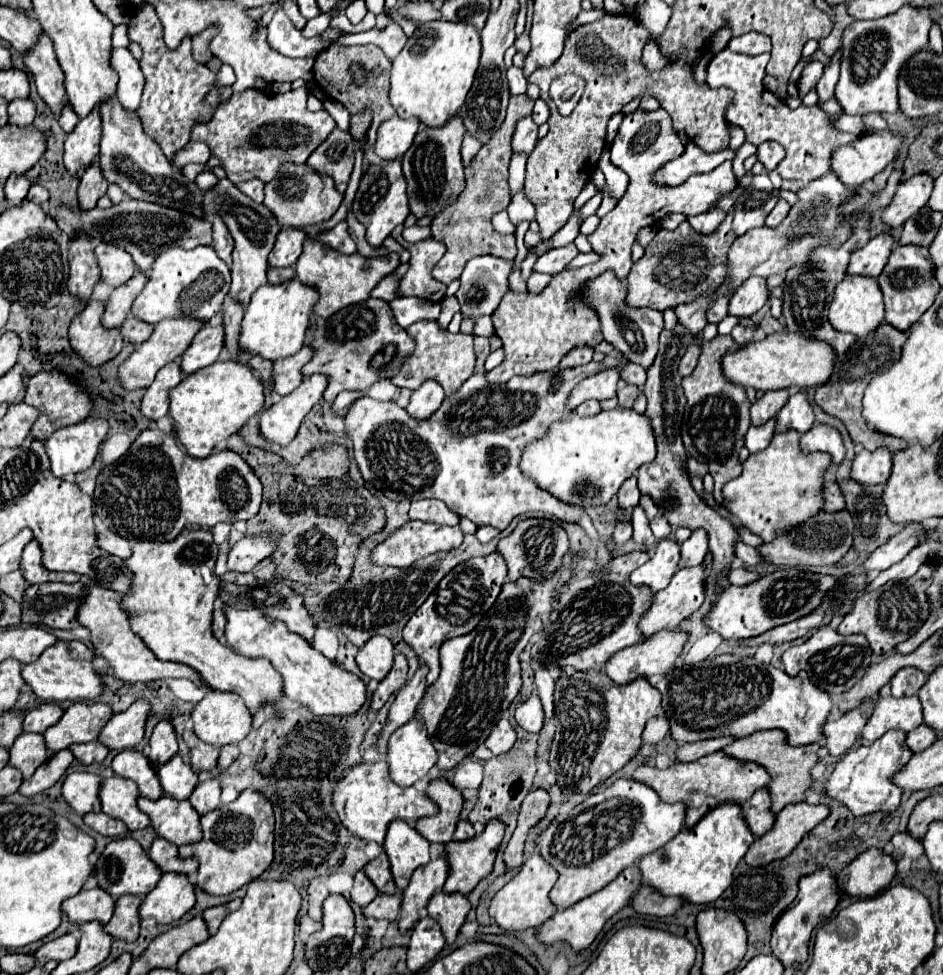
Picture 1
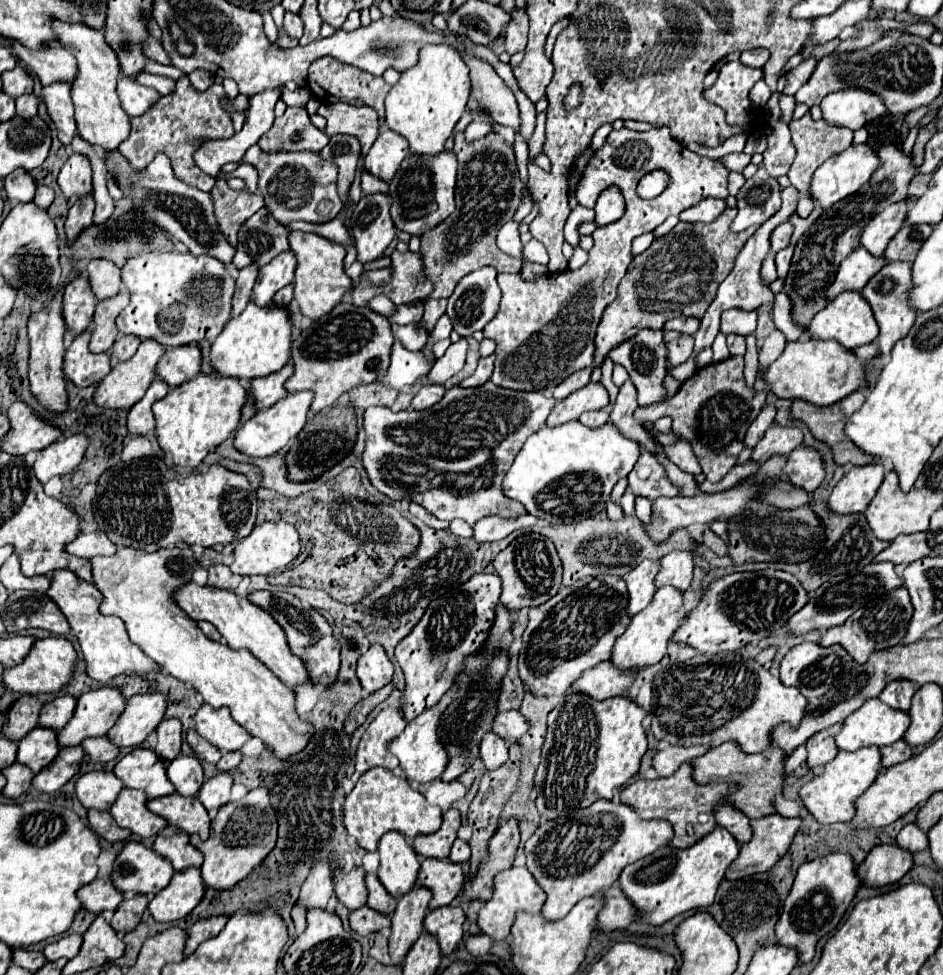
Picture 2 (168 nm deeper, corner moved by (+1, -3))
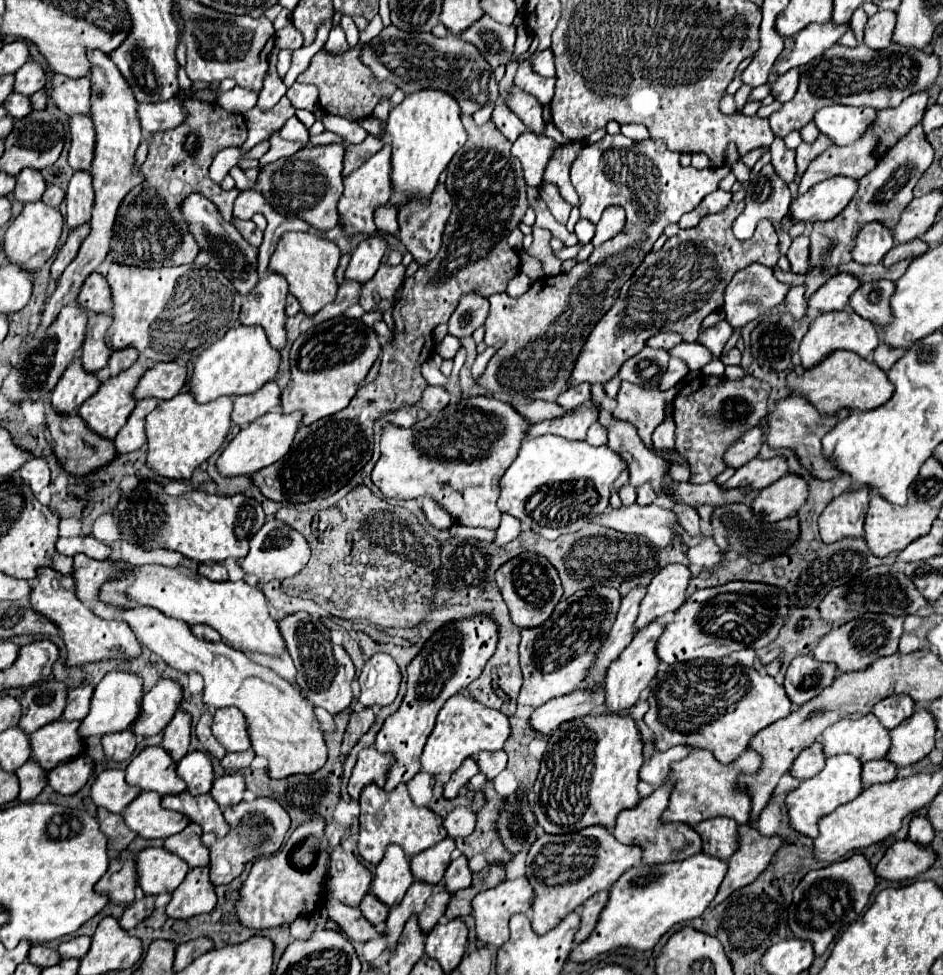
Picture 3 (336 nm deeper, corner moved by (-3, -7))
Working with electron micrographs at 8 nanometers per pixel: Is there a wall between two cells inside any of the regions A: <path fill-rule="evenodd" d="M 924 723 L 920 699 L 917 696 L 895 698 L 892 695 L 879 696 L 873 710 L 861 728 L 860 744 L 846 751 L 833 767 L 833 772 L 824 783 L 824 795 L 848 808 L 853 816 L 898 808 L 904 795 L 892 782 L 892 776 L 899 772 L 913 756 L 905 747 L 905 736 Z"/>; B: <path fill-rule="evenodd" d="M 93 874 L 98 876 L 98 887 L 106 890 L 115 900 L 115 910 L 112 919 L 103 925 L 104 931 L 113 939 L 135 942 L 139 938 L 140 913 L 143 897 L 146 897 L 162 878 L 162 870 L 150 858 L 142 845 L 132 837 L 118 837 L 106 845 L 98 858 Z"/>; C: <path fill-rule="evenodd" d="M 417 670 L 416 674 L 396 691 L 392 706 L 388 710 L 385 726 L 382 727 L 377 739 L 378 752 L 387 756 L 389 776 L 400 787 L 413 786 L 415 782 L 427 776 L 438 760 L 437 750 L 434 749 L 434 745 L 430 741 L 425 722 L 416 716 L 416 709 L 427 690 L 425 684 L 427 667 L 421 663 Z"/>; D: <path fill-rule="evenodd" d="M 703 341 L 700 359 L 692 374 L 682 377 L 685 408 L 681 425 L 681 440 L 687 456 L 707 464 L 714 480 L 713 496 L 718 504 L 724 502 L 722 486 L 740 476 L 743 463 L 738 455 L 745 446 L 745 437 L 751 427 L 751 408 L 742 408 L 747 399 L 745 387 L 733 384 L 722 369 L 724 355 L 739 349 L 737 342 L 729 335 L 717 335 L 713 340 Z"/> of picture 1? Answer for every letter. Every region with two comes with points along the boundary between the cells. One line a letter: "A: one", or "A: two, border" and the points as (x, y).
A: two, border (906, 733), (901, 730), (889, 730), (873, 741), (860, 742)
B: two, border (141, 898), (135, 894), (126, 893), (121, 894), (117, 900)
C: two, border (415, 716), (400, 725), (388, 736), (386, 745), (387, 755)
D: one

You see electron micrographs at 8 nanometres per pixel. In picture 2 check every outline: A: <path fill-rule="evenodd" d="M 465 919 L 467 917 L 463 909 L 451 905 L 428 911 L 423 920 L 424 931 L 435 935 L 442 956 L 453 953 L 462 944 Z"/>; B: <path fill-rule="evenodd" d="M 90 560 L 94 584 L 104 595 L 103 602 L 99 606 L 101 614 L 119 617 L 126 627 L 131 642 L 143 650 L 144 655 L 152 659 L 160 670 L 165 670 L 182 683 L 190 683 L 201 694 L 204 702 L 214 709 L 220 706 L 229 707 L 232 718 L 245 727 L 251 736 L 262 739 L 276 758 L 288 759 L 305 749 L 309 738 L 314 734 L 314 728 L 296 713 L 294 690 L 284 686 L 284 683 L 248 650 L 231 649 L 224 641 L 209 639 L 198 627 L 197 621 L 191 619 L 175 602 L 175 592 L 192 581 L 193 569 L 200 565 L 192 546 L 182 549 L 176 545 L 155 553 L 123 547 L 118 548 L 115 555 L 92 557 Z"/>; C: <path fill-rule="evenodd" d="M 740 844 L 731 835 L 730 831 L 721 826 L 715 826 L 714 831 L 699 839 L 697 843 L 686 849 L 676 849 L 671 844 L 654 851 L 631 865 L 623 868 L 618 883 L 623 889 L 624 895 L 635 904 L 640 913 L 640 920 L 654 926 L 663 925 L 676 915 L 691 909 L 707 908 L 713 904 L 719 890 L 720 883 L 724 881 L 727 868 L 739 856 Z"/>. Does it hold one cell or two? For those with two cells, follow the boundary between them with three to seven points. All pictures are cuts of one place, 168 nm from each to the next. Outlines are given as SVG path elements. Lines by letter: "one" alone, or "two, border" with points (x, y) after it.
A: one
B: one
C: one

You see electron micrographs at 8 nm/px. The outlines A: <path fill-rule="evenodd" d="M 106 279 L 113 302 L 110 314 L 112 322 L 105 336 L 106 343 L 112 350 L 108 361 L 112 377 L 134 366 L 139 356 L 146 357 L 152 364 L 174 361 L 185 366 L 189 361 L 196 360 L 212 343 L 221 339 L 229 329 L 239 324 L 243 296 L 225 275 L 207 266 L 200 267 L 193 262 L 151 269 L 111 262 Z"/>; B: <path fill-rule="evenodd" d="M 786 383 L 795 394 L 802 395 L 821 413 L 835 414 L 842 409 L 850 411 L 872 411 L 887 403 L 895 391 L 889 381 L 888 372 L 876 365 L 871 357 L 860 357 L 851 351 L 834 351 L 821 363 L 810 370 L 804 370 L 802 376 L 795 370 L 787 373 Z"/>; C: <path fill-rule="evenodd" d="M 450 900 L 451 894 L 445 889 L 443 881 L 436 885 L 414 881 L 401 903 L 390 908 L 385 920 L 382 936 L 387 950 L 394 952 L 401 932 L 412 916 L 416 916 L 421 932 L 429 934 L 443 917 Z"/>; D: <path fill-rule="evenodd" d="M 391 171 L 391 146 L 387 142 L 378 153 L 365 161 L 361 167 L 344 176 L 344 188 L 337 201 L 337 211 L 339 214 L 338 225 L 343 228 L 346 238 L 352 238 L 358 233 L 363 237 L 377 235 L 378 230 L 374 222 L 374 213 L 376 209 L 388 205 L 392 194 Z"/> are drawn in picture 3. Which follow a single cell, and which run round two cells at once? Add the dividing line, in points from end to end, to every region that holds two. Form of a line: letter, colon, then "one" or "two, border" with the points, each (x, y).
A: two, border (112, 351), (132, 346), (140, 355)
B: one
C: one
D: one

